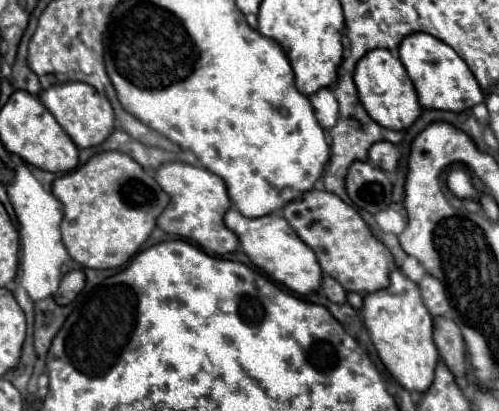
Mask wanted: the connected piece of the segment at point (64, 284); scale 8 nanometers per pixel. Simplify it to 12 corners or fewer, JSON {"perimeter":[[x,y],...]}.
{"perimeter":[[82,270],[62,276],[54,300],[60,306],[70,304],[84,288]]}

